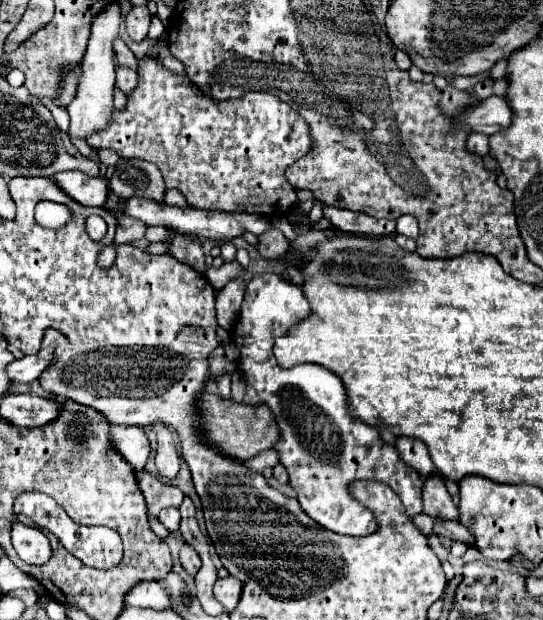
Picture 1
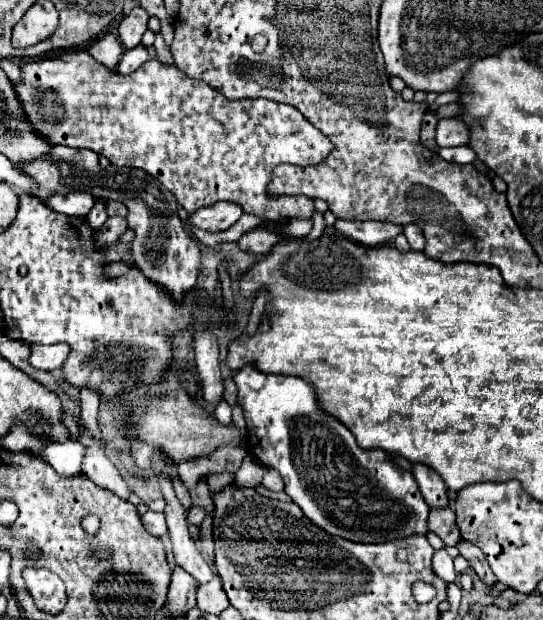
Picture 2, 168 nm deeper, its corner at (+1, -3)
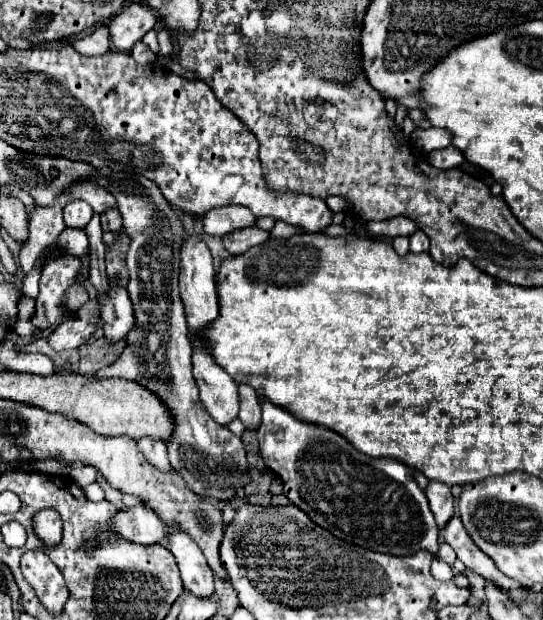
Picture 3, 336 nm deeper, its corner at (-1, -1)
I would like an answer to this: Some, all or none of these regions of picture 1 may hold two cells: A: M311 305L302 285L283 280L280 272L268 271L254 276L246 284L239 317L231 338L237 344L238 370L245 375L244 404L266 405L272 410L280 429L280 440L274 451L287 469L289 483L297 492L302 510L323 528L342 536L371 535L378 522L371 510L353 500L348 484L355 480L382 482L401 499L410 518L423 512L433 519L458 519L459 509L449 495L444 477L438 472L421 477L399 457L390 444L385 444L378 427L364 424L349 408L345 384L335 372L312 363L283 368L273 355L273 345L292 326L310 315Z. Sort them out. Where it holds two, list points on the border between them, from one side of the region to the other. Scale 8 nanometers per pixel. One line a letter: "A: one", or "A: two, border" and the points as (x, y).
A: two, border (425, 478), (421, 486), (422, 511)

